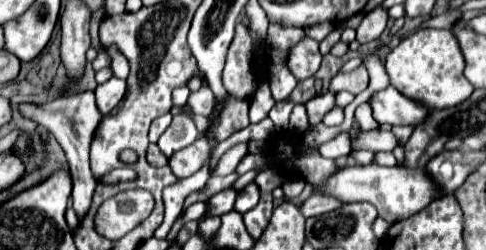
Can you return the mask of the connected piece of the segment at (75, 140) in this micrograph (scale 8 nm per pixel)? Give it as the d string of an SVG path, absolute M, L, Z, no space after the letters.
M85 91L85 93L71 93L65 95L61 99L55 99L47 105L29 105L23 103L21 105L21 113L33 121L37 121L41 127L49 129L51 135L59 141L59 145L63 147L67 161L69 161L69 171L73 177L73 209L77 213L79 223L85 219L85 215L89 213L91 207L91 199L95 193L95 175L89 169L89 143L93 139L95 129L99 127L103 115L101 111L97 111L95 105L95 95L93 91Z

